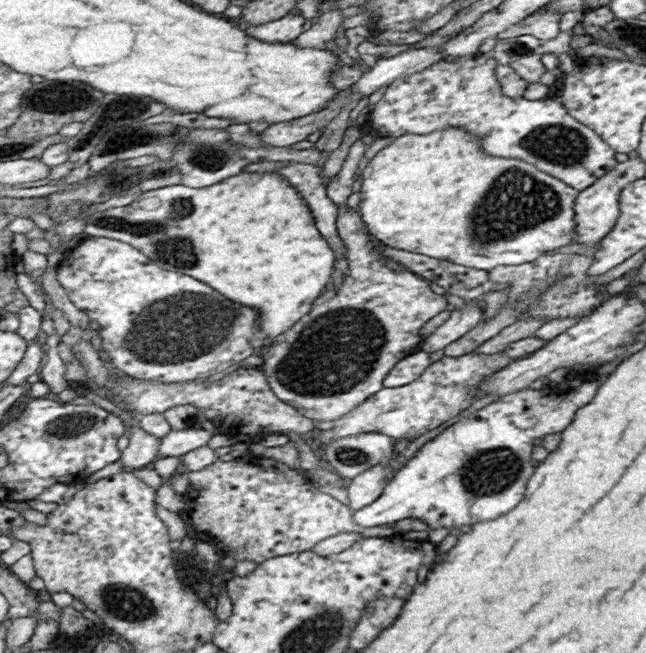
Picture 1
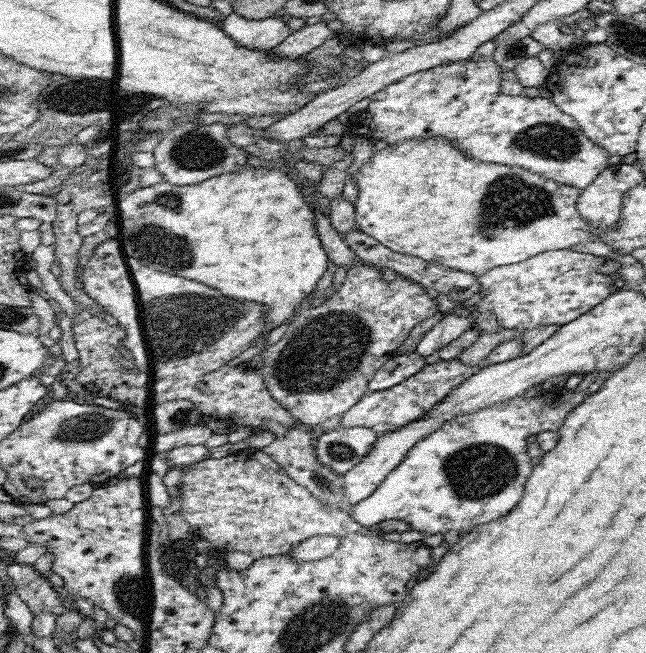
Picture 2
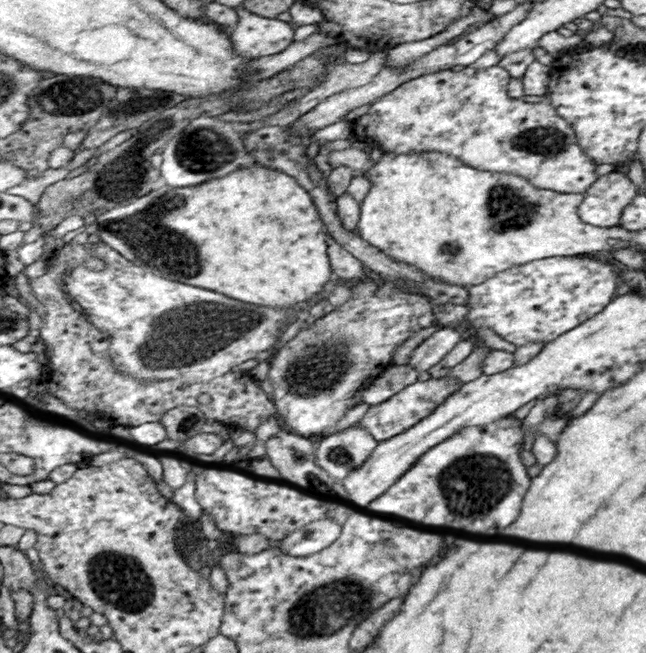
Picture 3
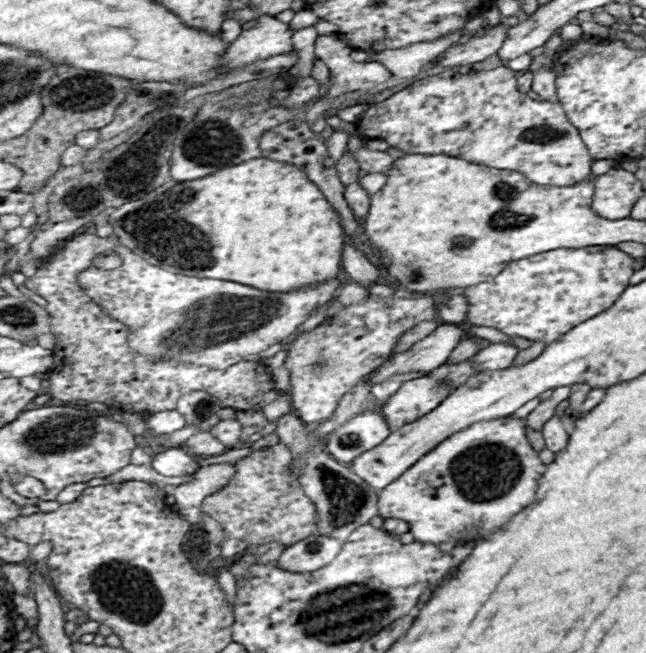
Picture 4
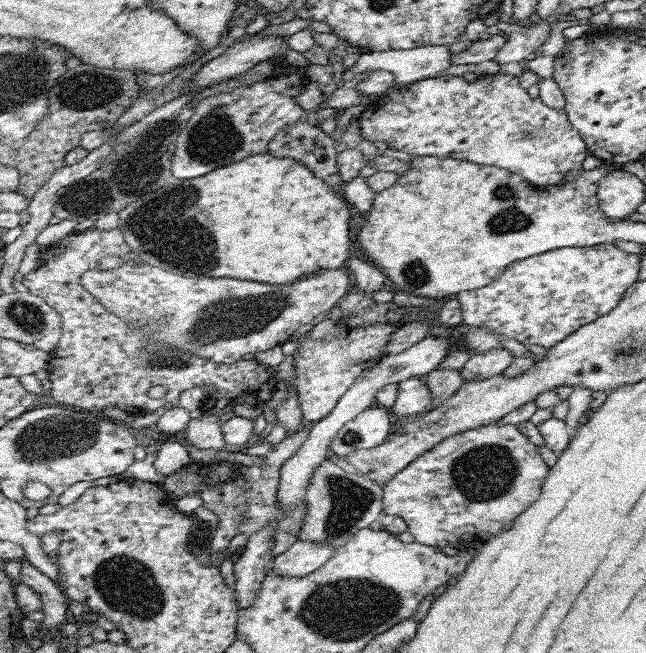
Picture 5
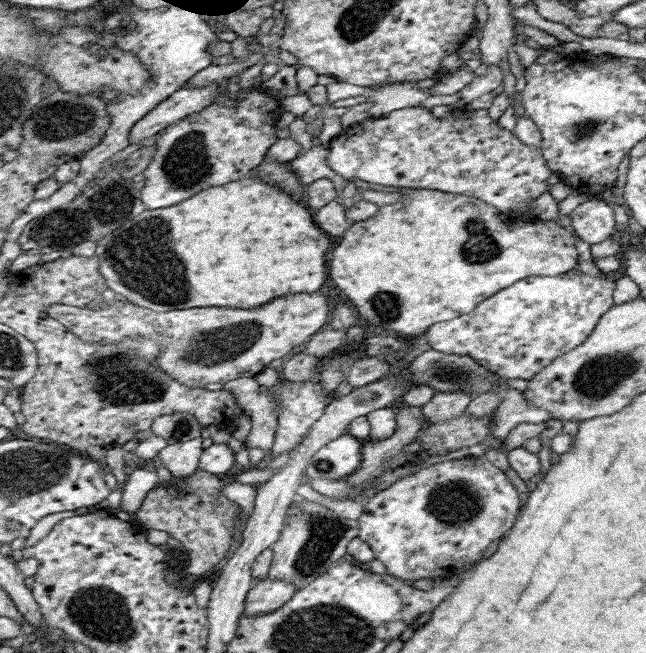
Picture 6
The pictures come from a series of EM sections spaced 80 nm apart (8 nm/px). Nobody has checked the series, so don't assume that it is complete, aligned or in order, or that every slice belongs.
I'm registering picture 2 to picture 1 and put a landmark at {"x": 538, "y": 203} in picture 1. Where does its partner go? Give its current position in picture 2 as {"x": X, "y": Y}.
{"x": 535, "y": 203}

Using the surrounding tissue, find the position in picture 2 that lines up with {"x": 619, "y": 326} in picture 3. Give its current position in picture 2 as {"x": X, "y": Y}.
{"x": 624, "y": 317}

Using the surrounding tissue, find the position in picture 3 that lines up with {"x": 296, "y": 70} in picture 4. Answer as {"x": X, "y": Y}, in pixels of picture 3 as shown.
{"x": 292, "y": 71}

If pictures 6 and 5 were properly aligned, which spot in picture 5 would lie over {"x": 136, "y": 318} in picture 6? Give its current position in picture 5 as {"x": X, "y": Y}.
{"x": 166, "y": 287}

